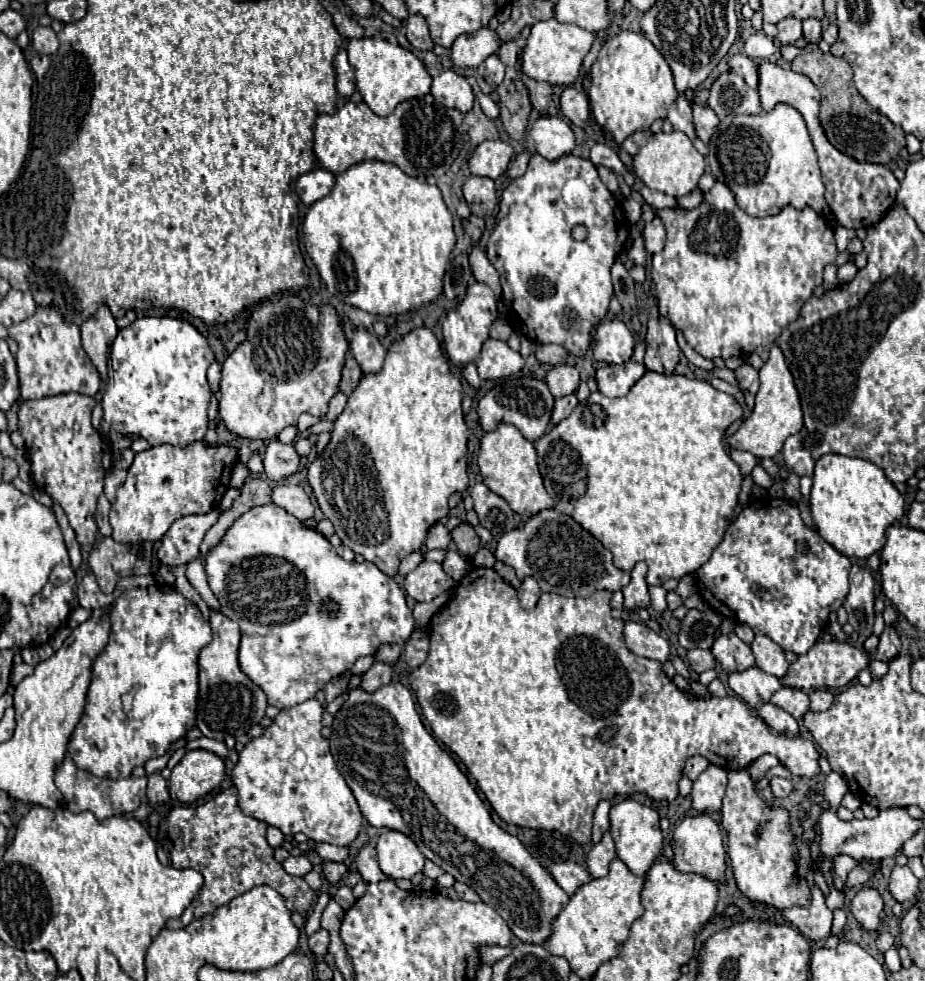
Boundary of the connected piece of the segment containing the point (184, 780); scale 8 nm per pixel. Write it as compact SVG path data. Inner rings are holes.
M188 750L174 766L168 780L170 794L184 802L196 802L220 786L226 776L224 760L208 750Z

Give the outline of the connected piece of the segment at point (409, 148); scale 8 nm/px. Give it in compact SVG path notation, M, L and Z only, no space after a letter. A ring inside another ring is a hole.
M428 94L420 100L406 100L390 116L376 116L364 102L348 102L334 114L320 114L314 128L316 162L332 174L342 174L354 164L380 160L398 166L404 174L416 178L444 176L458 158L464 142L460 134L462 112L448 110ZM428 172L428 174L426 174Z

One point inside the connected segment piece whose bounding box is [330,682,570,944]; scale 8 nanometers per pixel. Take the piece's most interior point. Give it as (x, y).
(403, 779)

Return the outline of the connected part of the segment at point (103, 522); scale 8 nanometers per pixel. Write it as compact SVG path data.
M102 494L98 498L98 510L96 510L96 524L98 524L98 530L100 530L102 536L110 536L112 534L112 526L108 522L108 512L110 512L110 502Z

